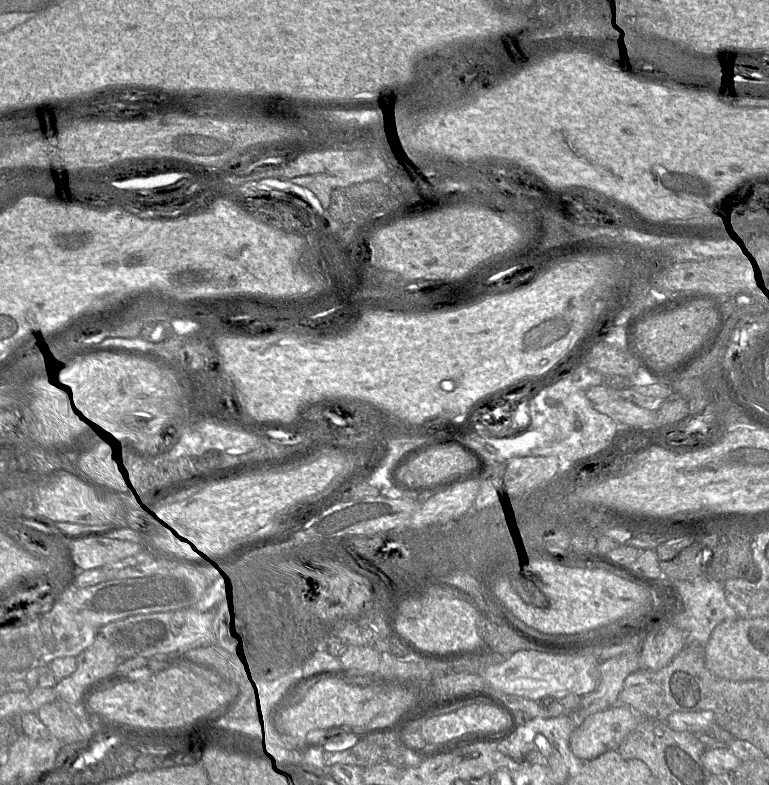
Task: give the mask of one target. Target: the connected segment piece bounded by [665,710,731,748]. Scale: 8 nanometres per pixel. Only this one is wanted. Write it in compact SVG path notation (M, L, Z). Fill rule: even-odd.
M710 710L674 713L665 723L679 732L697 733L707 748L725 747L731 740L731 733L716 724L715 714Z

